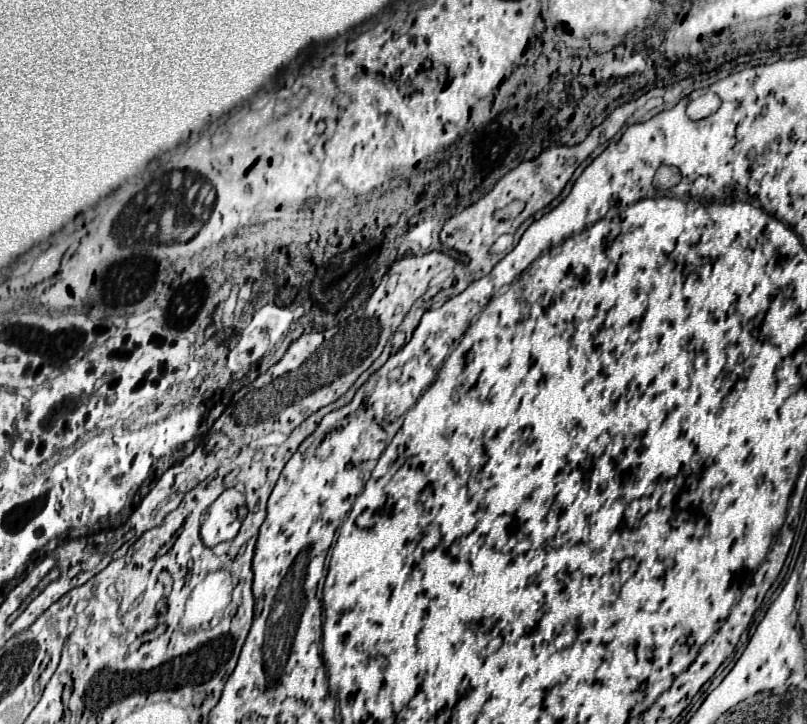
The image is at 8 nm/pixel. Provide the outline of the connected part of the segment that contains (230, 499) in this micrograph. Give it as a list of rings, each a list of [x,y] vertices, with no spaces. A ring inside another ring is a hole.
[[[226,489],[212,505],[206,523],[200,529],[200,537],[206,547],[214,547],[220,541],[232,541],[247,515],[246,497],[238,489]]]

